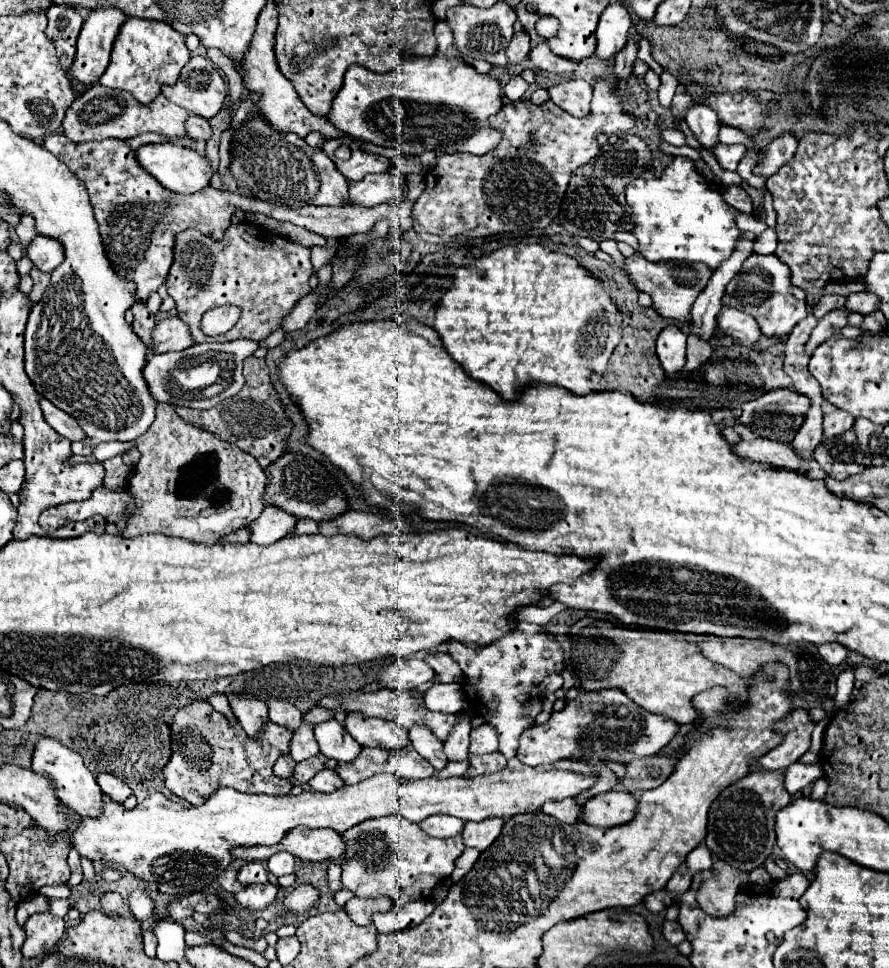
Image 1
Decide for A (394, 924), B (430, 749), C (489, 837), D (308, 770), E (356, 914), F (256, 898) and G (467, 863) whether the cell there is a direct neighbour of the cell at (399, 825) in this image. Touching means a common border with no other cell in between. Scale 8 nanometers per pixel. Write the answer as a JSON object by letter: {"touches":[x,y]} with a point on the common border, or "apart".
{"A":{"touches":[410,902]},"B":"apart","C":{"touches":[462,841]},"D":"apart","E":{"touches":[375,898]},"F":"apart","G":{"touches":[455,861]}}

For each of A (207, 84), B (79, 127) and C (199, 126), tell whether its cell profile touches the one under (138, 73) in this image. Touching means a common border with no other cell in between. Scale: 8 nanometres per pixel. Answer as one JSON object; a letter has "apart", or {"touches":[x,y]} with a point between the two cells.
{"A":{"touches":[178,76]},"B":{"touches":[129,92]},"C":"apart"}

